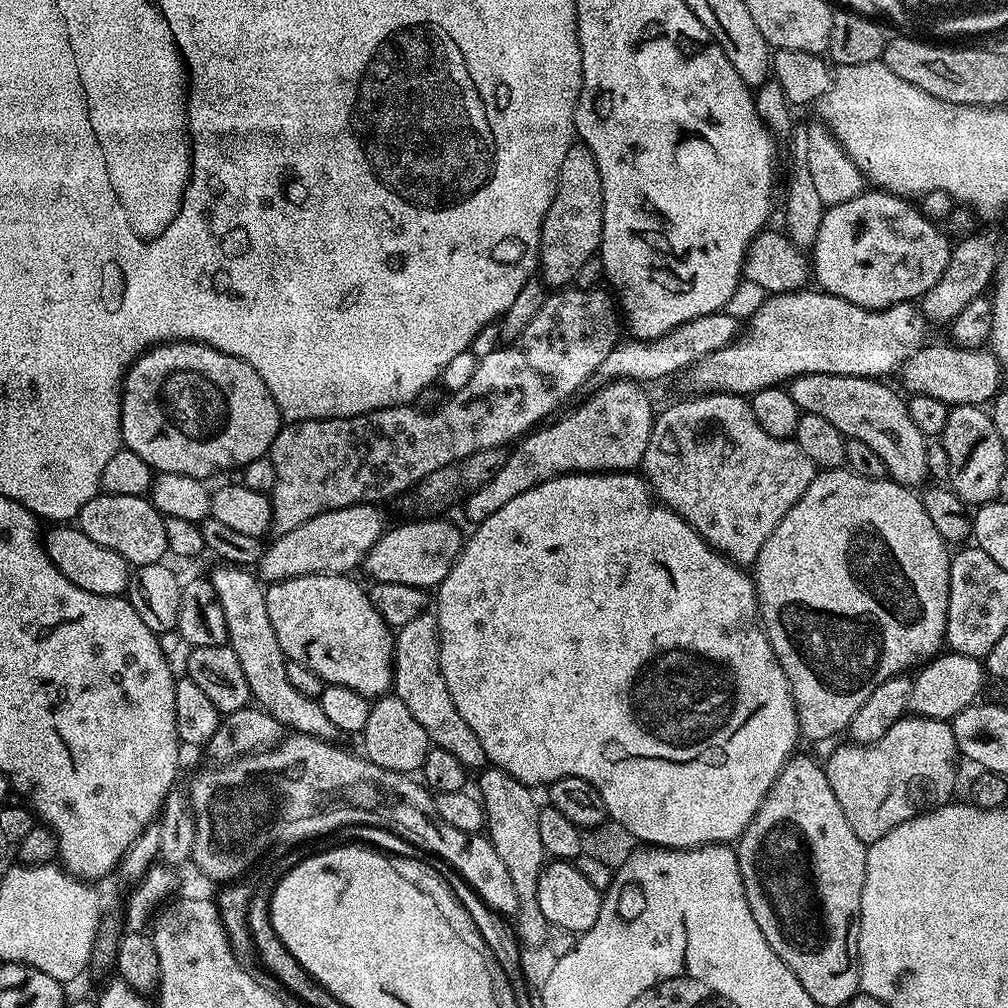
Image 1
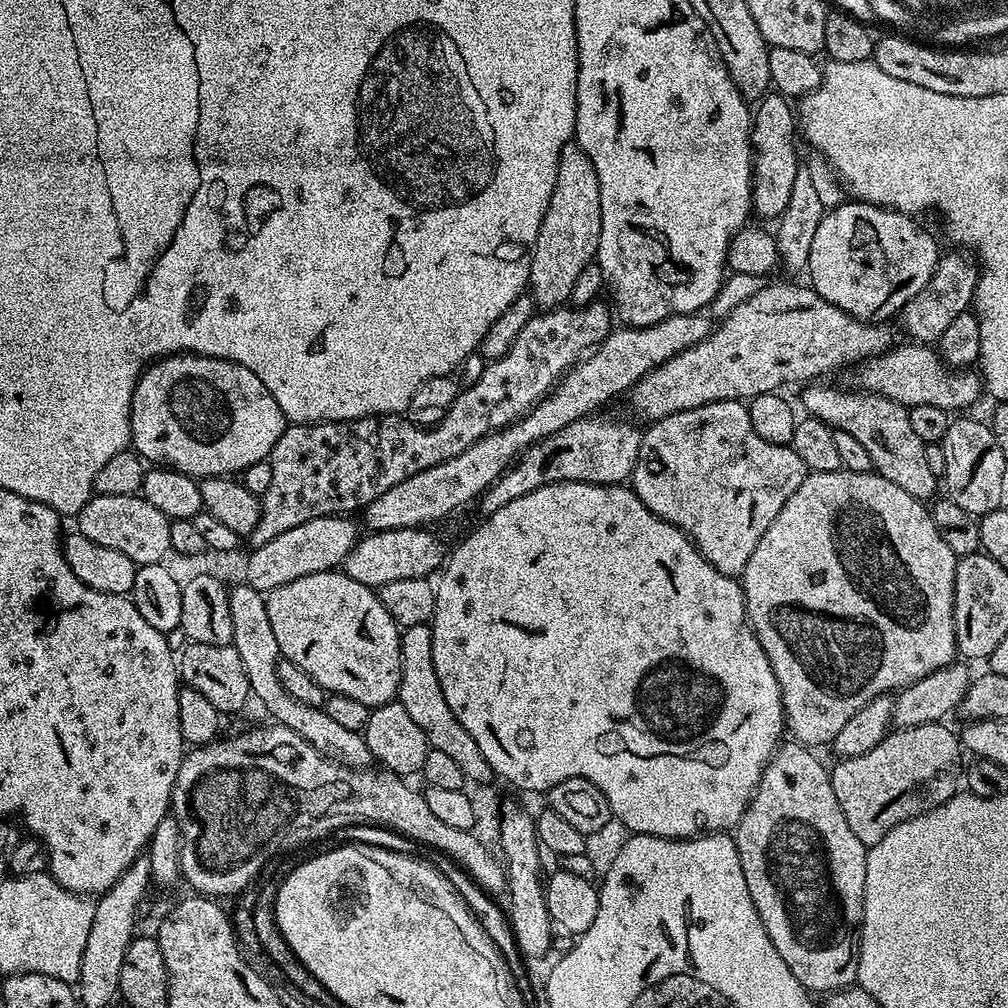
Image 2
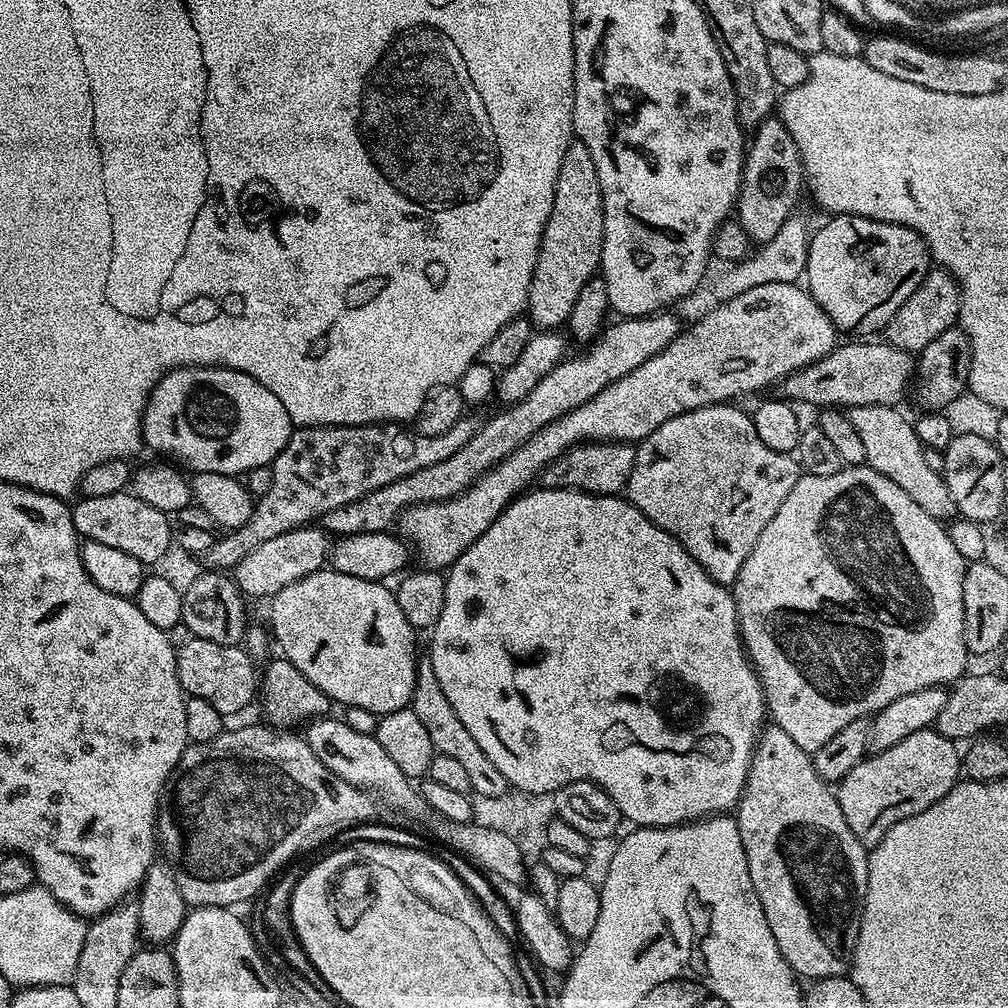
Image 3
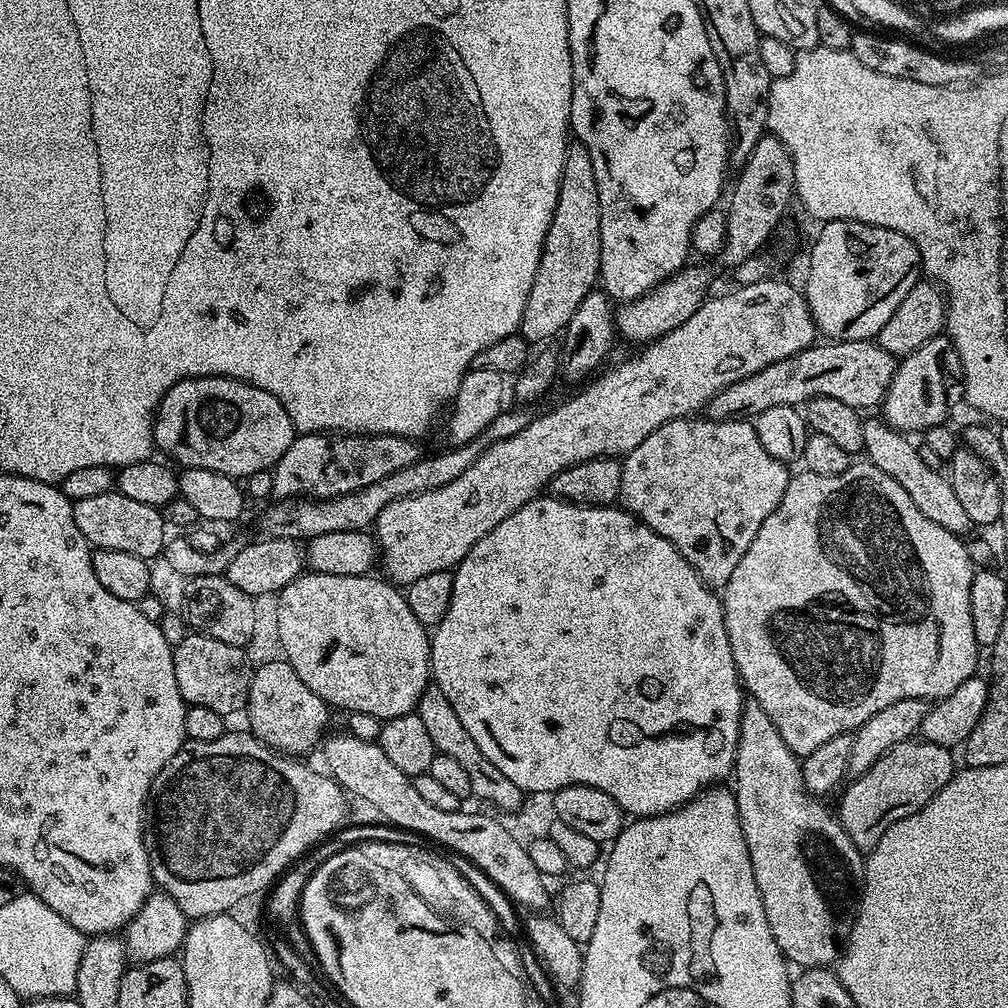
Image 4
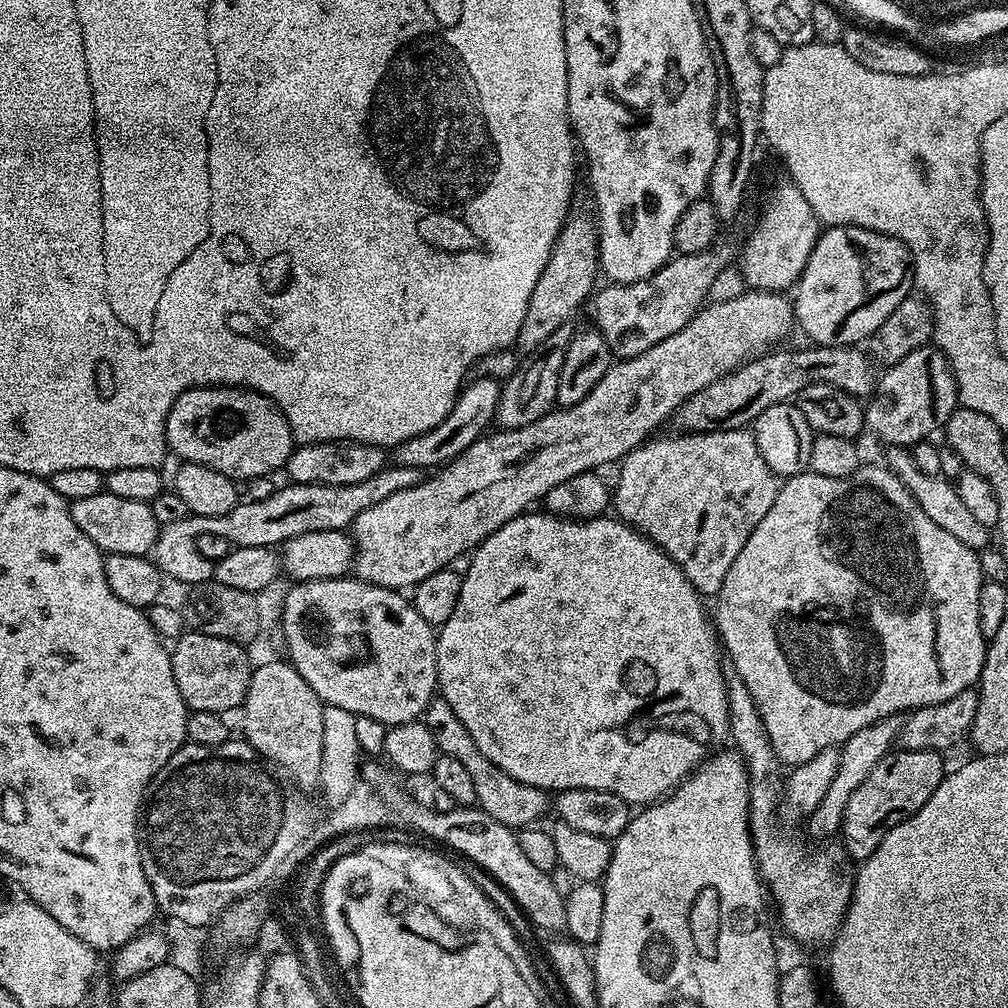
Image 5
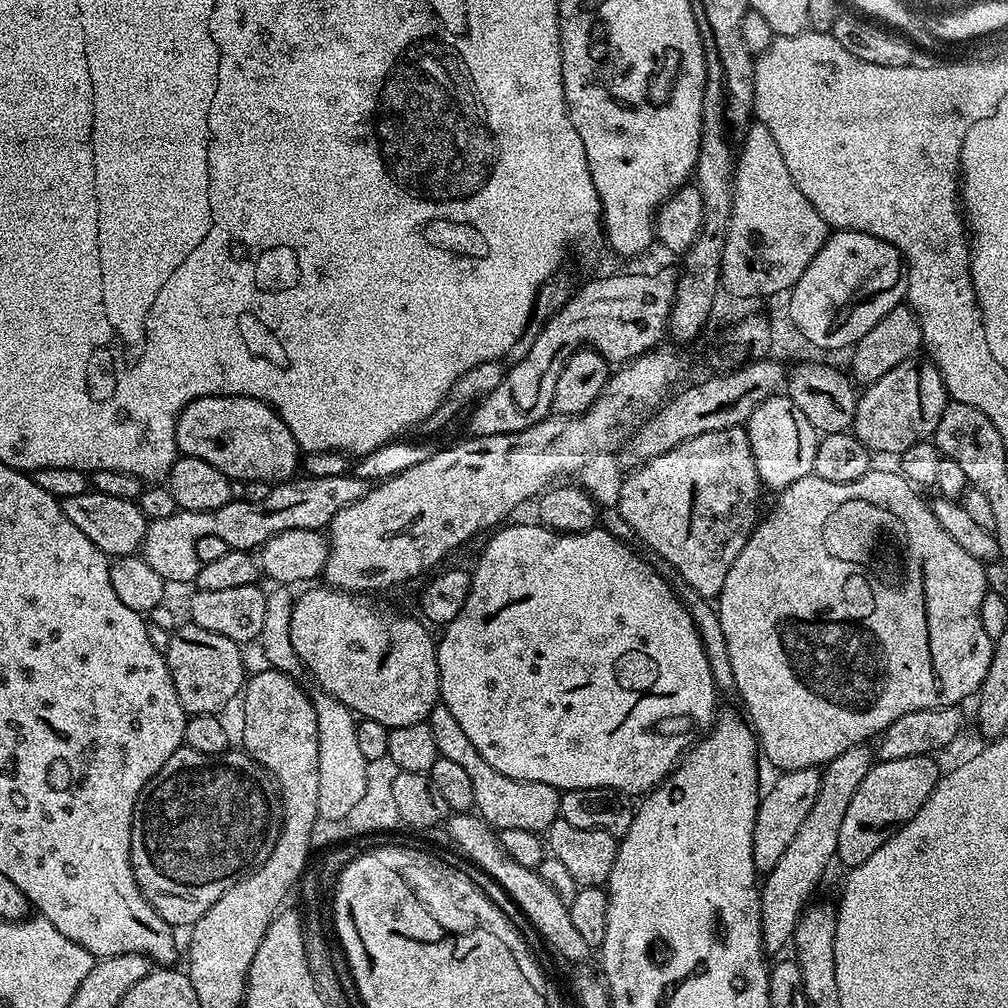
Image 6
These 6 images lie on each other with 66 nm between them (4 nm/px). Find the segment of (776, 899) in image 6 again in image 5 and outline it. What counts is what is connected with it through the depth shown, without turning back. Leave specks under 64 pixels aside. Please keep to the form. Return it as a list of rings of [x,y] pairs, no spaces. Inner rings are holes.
[[[903,715],[888,716],[885,720],[879,720],[870,726],[862,726],[862,730],[858,730],[858,734],[850,734],[848,741],[840,745],[838,771],[834,774],[834,782],[830,782],[830,790],[826,790],[822,802],[818,802],[816,809],[806,818],[809,832],[807,835],[813,841],[820,842],[825,838],[835,837],[832,835],[835,832],[837,835],[843,829],[846,805],[850,803],[854,790],[858,790],[858,786],[862,786],[862,782],[866,782],[870,770],[874,770],[874,766],[878,766],[878,762],[882,762],[882,758],[893,751],[894,745],[899,741],[903,725]]]

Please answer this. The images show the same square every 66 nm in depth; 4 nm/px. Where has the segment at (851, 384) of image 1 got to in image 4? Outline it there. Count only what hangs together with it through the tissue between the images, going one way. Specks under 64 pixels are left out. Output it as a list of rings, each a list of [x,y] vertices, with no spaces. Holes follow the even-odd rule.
[[[870,418],[864,420],[864,447],[863,451],[868,452],[867,463],[878,466],[882,474],[890,474],[906,494],[910,494],[914,506],[922,510],[923,516],[930,518],[942,530],[950,530],[950,534],[961,538],[967,537],[968,531],[974,528],[973,522],[966,515],[966,509],[960,505],[958,494],[954,494],[954,486],[949,482],[947,475],[940,468],[931,468],[922,462],[922,454],[917,445],[912,445],[907,435],[892,428],[884,419]]]

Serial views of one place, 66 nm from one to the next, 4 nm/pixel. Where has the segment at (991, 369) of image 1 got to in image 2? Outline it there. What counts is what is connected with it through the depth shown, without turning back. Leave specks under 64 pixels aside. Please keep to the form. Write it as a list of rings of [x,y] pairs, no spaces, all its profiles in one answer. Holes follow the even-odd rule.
[[[915,342],[903,343],[897,343],[888,351],[879,352],[877,356],[863,361],[855,369],[855,387],[882,398],[890,398],[906,409],[914,406],[938,406],[950,414],[968,410],[982,396],[982,377],[979,371],[949,368],[935,347]]]

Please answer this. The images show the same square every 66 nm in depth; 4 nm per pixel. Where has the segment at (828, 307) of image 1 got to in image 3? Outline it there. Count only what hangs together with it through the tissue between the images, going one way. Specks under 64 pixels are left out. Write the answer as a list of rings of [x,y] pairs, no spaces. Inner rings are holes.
[[[769,282],[762,286],[754,286],[753,289],[746,290],[745,293],[738,294],[729,300],[717,303],[705,314],[701,320],[696,320],[692,325],[685,327],[670,342],[670,346],[666,346],[658,354],[654,354],[654,358],[650,358],[646,362],[642,362],[642,366],[638,366],[638,370],[630,370],[630,374],[626,374],[626,378],[618,378],[618,382],[614,382],[610,386],[606,386],[606,390],[602,390],[598,394],[594,394],[594,398],[590,402],[586,402],[582,406],[578,406],[574,410],[570,410],[570,414],[566,414],[562,418],[558,418],[554,422],[550,422],[550,426],[542,426],[542,430],[538,430],[538,434],[534,434],[526,443],[518,446],[508,457],[500,460],[488,472],[483,472],[475,482],[465,492],[459,492],[454,498],[449,500],[439,500],[438,502],[430,502],[429,504],[419,504],[413,508],[407,508],[401,512],[398,517],[398,532],[406,541],[409,549],[421,560],[423,567],[428,570],[444,570],[447,569],[459,556],[464,553],[476,541],[479,536],[486,534],[486,530],[492,523],[497,520],[504,512],[504,509],[521,495],[529,487],[531,480],[535,481],[540,473],[544,470],[545,464],[552,464],[563,454],[565,450],[571,448],[573,444],[581,442],[639,442],[644,440],[650,434],[654,434],[654,430],[658,430],[658,426],[662,426],[662,422],[670,422],[670,418],[678,418],[678,414],[686,414],[690,410],[698,410],[705,408],[711,404],[723,404],[725,402],[735,401],[735,396],[740,396],[743,392],[758,392],[762,388],[768,387],[770,384],[776,385],[783,381],[785,376],[792,372],[798,371],[800,368],[810,366],[814,362],[818,362],[818,358],[822,358],[826,354],[830,354],[832,349],[838,343],[838,333],[836,327],[830,322],[830,318],[826,314],[826,310],[822,310],[822,306],[818,306],[818,302],[808,293],[807,287],[801,286],[799,283],[788,282]]]

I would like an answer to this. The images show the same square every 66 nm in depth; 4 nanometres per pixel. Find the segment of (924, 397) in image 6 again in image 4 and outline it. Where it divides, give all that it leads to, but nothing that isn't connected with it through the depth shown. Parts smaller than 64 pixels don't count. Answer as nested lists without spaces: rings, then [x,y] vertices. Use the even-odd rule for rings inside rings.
[[[941,334],[936,336],[930,342],[926,342],[921,346],[918,350],[914,350],[914,354],[910,354],[909,356],[903,357],[896,365],[896,373],[894,374],[894,378],[890,382],[890,386],[886,390],[886,394],[884,395],[884,403],[882,405],[882,419],[890,425],[892,428],[896,428],[899,432],[903,432],[905,434],[913,434],[912,432],[916,432],[916,434],[922,434],[926,431],[930,426],[938,426],[939,424],[945,423],[949,419],[948,415],[951,414],[952,411],[956,408],[956,403],[961,403],[962,397],[964,394],[964,367],[962,366],[962,362],[958,358],[958,350],[952,344],[951,340],[948,339],[947,335]]]

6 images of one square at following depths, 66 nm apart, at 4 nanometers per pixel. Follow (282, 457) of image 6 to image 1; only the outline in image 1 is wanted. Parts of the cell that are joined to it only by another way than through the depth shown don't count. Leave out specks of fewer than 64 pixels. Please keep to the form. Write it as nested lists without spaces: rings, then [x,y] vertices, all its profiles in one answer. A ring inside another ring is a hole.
[[[169,340],[166,344],[157,344],[156,347],[143,352],[124,373],[120,390],[120,439],[123,447],[138,454],[138,458],[142,458],[142,462],[149,464],[156,472],[190,474],[194,478],[204,480],[214,475],[215,472],[228,472],[231,468],[243,469],[244,465],[254,462],[254,458],[262,458],[271,453],[272,443],[276,435],[280,433],[281,427],[282,417],[278,406],[270,390],[266,390],[266,382],[258,378],[258,370],[242,362],[242,358],[234,358],[222,350],[211,348],[208,344],[199,344],[193,340]]]

